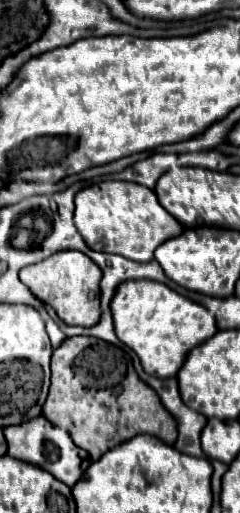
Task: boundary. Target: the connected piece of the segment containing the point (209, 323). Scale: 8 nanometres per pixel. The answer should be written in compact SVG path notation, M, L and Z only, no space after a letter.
M153 280L123 282L113 296L111 312L117 338L135 350L145 372L157 378L177 376L187 354L217 332L215 318L205 306Z

